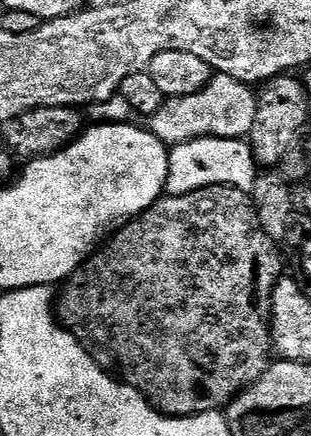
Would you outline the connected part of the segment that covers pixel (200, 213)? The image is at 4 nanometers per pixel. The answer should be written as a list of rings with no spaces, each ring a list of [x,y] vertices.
[[[205,187],[187,195],[166,195],[157,199],[143,215],[137,215],[125,227],[114,232],[105,245],[98,248],[69,279],[60,291],[56,315],[63,327],[76,336],[103,371],[136,388],[162,415],[181,417],[209,411],[222,411],[240,392],[252,386],[270,367],[270,298],[274,286],[284,275],[284,259],[278,256],[279,244],[260,225],[253,198],[235,187]]]

